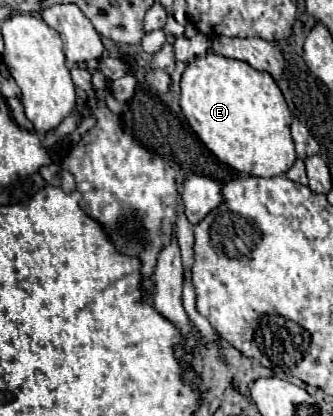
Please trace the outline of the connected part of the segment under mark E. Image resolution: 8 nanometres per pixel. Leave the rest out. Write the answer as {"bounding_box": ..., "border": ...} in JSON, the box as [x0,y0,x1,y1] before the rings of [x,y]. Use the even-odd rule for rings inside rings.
{"bounding_box":[180,54,296,178],"border":[[[208,54],[204,58],[196,58],[188,62],[182,80],[180,80],[180,108],[198,134],[198,138],[208,146],[208,150],[224,164],[232,166],[238,172],[246,172],[250,176],[272,178],[278,174],[286,174],[296,160],[294,142],[290,136],[292,114],[290,108],[268,72],[254,70],[248,62],[232,60],[218,54]]]}

